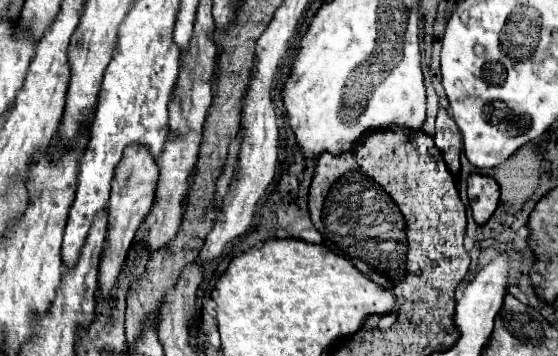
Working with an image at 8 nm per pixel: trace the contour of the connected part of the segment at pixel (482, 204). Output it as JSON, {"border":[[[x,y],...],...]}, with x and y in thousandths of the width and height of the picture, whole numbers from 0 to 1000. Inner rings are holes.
{"border":[[[846,489],[839,500],[839,556],[846,607],[857,635],[867,635],[892,579],[892,517],[878,494]]]}

